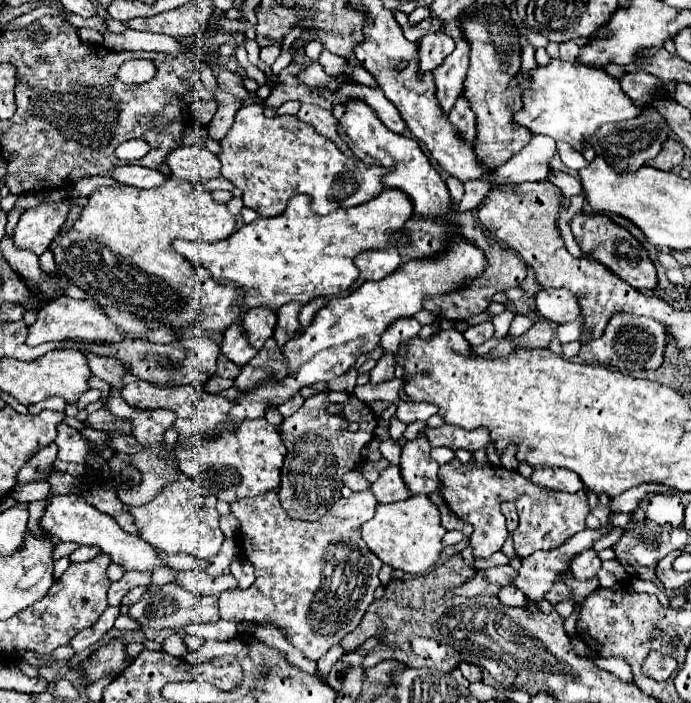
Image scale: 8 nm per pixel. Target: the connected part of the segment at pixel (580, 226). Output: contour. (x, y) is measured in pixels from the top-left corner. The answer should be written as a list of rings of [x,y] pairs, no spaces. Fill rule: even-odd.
[[[579,213],[579,215],[575,215],[571,219],[571,231],[573,231],[575,241],[579,243],[579,247],[581,247],[585,257],[605,265],[611,273],[615,273],[619,279],[623,279],[625,283],[629,283],[637,291],[655,289],[655,285],[657,285],[655,267],[653,267],[647,251],[639,245],[639,241],[629,231],[625,231],[619,225],[615,225],[609,217]]]

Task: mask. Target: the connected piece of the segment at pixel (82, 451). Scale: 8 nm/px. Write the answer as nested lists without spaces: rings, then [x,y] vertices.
[[[65,423],[57,425],[55,443],[59,447],[57,459],[71,461],[71,463],[85,463],[85,459],[89,455],[89,445],[87,445],[87,439],[81,437],[77,429],[73,429],[73,427],[65,425]]]

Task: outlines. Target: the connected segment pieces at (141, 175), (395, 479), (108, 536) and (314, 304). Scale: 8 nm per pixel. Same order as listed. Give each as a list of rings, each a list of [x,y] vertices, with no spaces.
[[[117,167],[109,171],[109,177],[119,181],[121,185],[131,185],[137,189],[151,189],[165,183],[165,175],[157,169],[147,167]]]
[[[389,465],[381,473],[379,481],[375,481],[371,485],[371,491],[379,503],[395,503],[395,501],[403,501],[403,499],[411,497],[409,487],[405,485],[405,481],[401,481],[399,471],[401,471],[399,465]]]
[[[47,495],[45,497],[47,507],[45,513],[39,519],[41,529],[45,529],[49,535],[53,535],[59,541],[75,541],[79,545],[97,545],[103,553],[111,555],[113,563],[123,565],[127,571],[137,569],[137,571],[155,571],[163,561],[155,555],[153,547],[135,535],[125,533],[111,515],[105,515],[91,507],[83,495]]]
[[[319,297],[319,299],[313,299],[313,301],[309,301],[303,309],[301,309],[301,313],[299,313],[299,321],[301,321],[301,327],[307,327],[311,321],[313,321],[313,317],[315,317],[315,313],[323,307],[327,303],[327,299],[323,299],[323,297]]]

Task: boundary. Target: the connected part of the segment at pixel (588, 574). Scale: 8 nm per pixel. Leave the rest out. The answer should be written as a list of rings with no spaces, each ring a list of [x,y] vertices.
[[[585,549],[585,553],[579,553],[571,561],[571,573],[573,573],[573,577],[577,581],[593,579],[599,567],[601,567],[601,561],[599,561],[599,557],[597,557],[597,553],[593,549]]]

